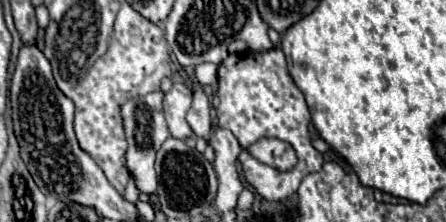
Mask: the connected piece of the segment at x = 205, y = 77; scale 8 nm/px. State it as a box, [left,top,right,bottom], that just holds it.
[194,62,216,86]

